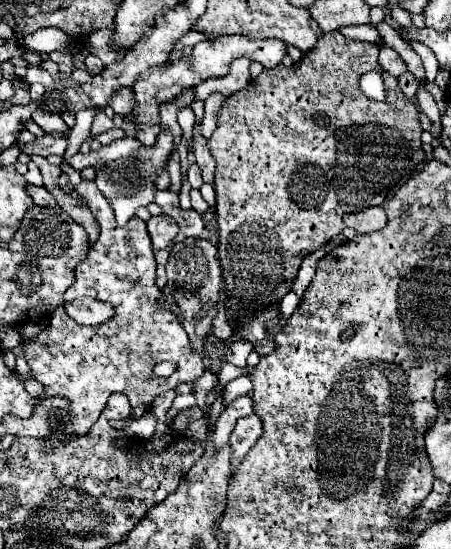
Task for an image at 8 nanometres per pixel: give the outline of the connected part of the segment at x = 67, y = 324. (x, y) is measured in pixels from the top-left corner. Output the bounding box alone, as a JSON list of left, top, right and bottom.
[21,181,205,437]

